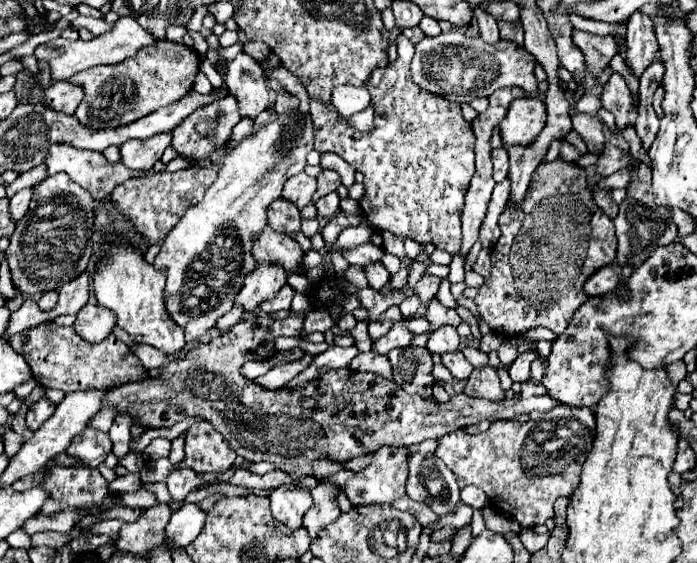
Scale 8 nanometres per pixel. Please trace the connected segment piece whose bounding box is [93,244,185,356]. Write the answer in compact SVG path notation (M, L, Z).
M113 244L115 254L103 258L93 278L95 298L99 306L105 306L115 312L117 326L123 328L135 342L149 344L161 350L165 356L175 356L185 348L185 338L181 328L169 320L169 314L163 306L163 286L165 274L159 274L153 264L143 260L143 254L127 244Z

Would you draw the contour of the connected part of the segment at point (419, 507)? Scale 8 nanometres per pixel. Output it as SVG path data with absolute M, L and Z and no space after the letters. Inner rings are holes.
M399 498L399 500L395 500L391 506L397 508L397 510L411 512L423 526L425 526L425 524L431 524L431 522L437 520L437 514L433 514L433 510L431 510L427 504L421 504L421 502L409 500L409 498Z

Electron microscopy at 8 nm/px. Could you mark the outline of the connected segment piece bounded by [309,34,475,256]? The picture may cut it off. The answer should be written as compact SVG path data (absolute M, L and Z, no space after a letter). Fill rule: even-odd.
M399 34L399 56L395 62L389 62L385 68L375 68L371 78L367 80L367 90L371 94L371 106L375 110L373 130L359 132L351 126L333 106L323 104L317 98L309 98L309 108L315 126L315 150L335 152L345 162L349 162L355 170L363 172L365 180L365 196L359 202L361 216L371 222L375 230L391 232L393 236L405 240L413 238L419 244L433 244L439 250L447 250L452 256L461 248L461 212L463 212L463 196L469 188L469 180L475 172L475 134L471 124L461 116L461 106L447 102L445 98L421 92L409 80L409 60L413 58L413 44Z

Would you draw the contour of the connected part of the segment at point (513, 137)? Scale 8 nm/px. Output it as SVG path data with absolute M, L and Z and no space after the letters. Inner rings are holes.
M519 98L511 102L511 108L501 122L503 146L529 144L537 138L537 132L545 126L545 106L539 98Z

